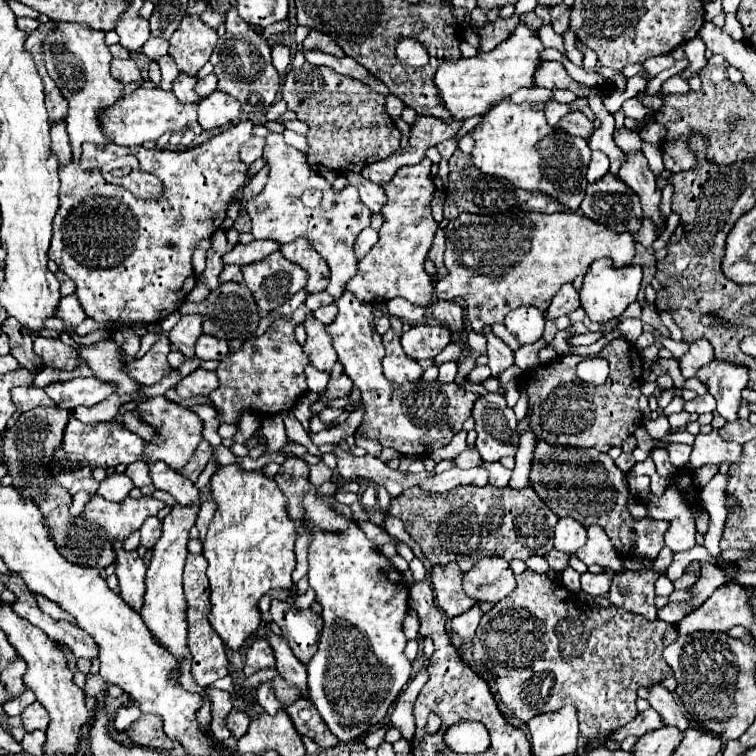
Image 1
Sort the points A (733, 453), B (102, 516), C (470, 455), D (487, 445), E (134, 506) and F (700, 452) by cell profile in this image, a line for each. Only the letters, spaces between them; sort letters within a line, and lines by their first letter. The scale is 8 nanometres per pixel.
A F
B E
C
D

